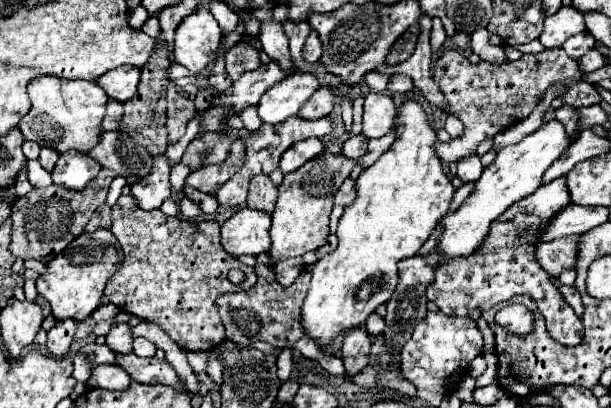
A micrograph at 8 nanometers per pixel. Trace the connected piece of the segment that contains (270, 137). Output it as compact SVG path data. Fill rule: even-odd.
M327 116L327 118L321 118L321 120L317 120L317 122L305 122L305 120L301 120L301 118L287 118L285 122L281 122L281 124L277 124L277 126L261 126L261 130L259 132L249 132L249 130L233 130L233 128L229 128L229 134L225 134L225 138L217 138L217 142L213 142L213 138L209 138L209 142L197 142L197 138L189 144L189 148L187 148L187 152L185 152L185 156L183 156L183 164L187 164L191 170L199 170L199 168L203 168L203 166L207 166L207 164L215 164L215 162L223 162L225 160L225 156L229 154L229 146L231 146L231 142L235 142L237 138L243 142L243 146L245 146L245 166L239 170L239 174L235 174L231 179L229 179L221 188L219 188L217 192L217 197L219 204L222 204L224 207L229 206L241 206L241 204L245 204L247 200L247 186L249 186L249 180L253 178L253 176L257 176L257 174L271 174L277 166L279 166L279 160L281 160L281 156L283 156L283 152L287 150L287 148L291 148L295 142L299 142L299 140L307 140L307 138L311 138L311 136L315 136L315 138L321 138L321 136L327 136L327 134L331 134L331 130L333 130L333 122L331 122L331 118ZM205 146L209 146L209 156L207 156L207 160L205 162L201 162L201 150L205 150Z

